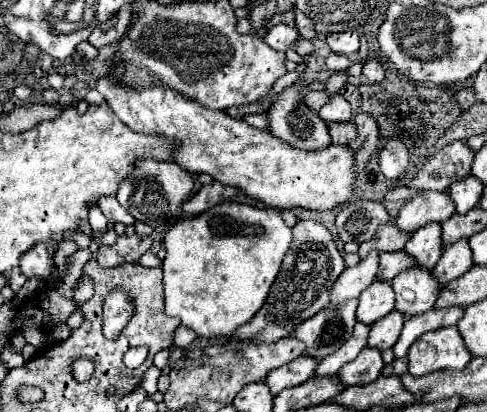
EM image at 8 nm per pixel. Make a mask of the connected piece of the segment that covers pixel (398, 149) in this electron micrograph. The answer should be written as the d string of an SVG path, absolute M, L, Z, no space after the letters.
M389 138L379 150L378 159L381 172L385 177L393 179L403 175L407 169L409 152L401 140Z

